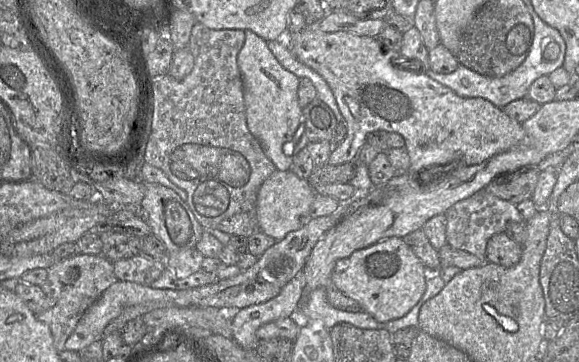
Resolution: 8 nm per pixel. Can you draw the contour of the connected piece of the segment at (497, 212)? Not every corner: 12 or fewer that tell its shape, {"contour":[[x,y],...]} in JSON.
{"contour":[[485,190],[445,213],[451,247],[485,257],[508,222],[516,204]]}

